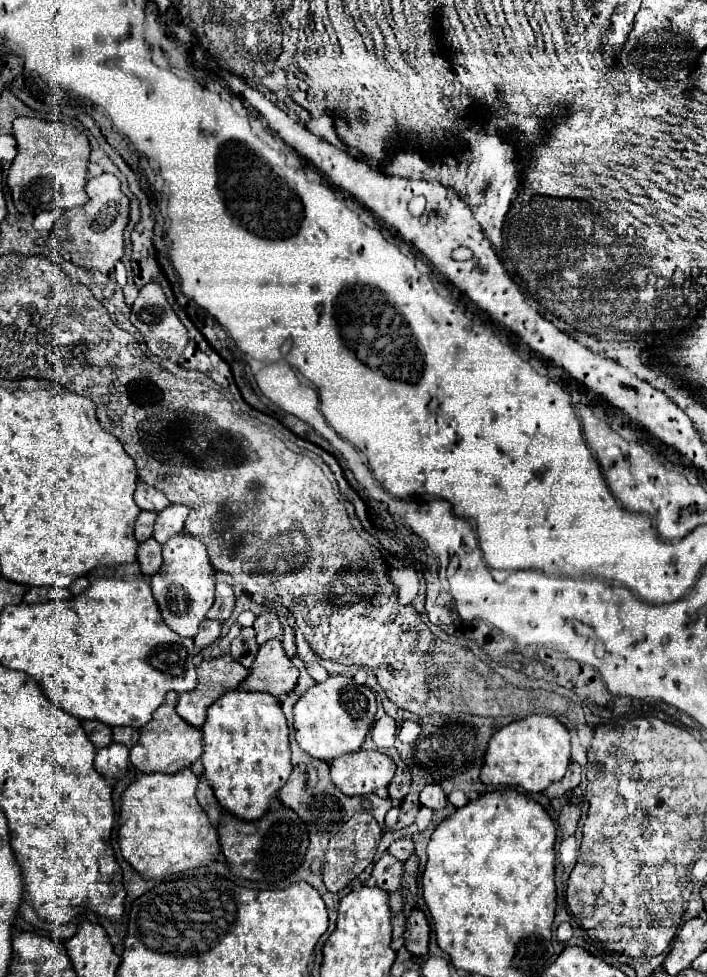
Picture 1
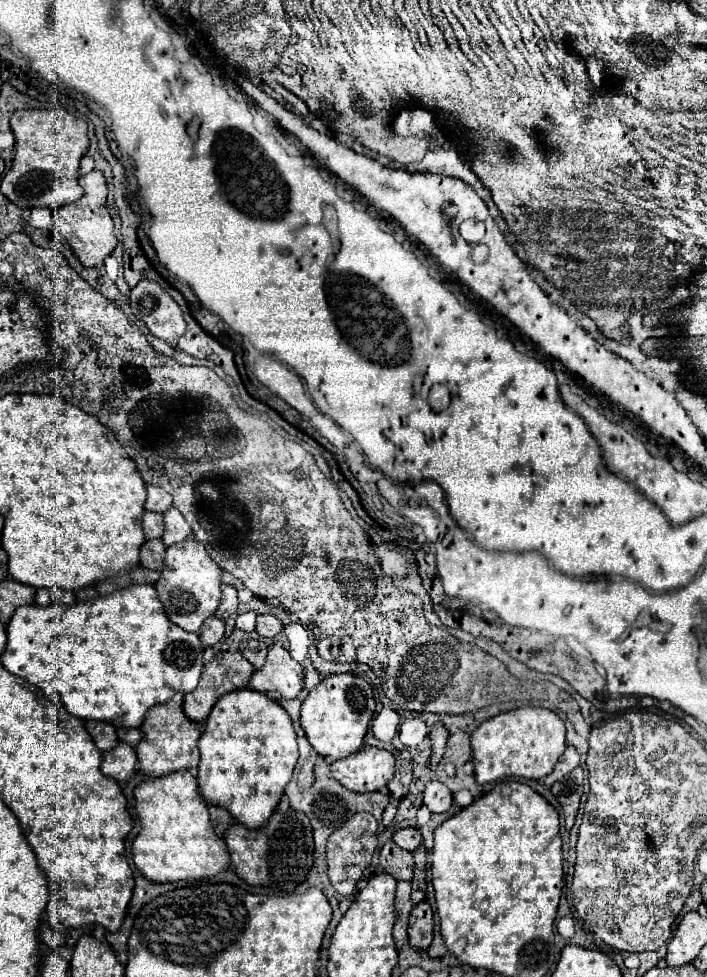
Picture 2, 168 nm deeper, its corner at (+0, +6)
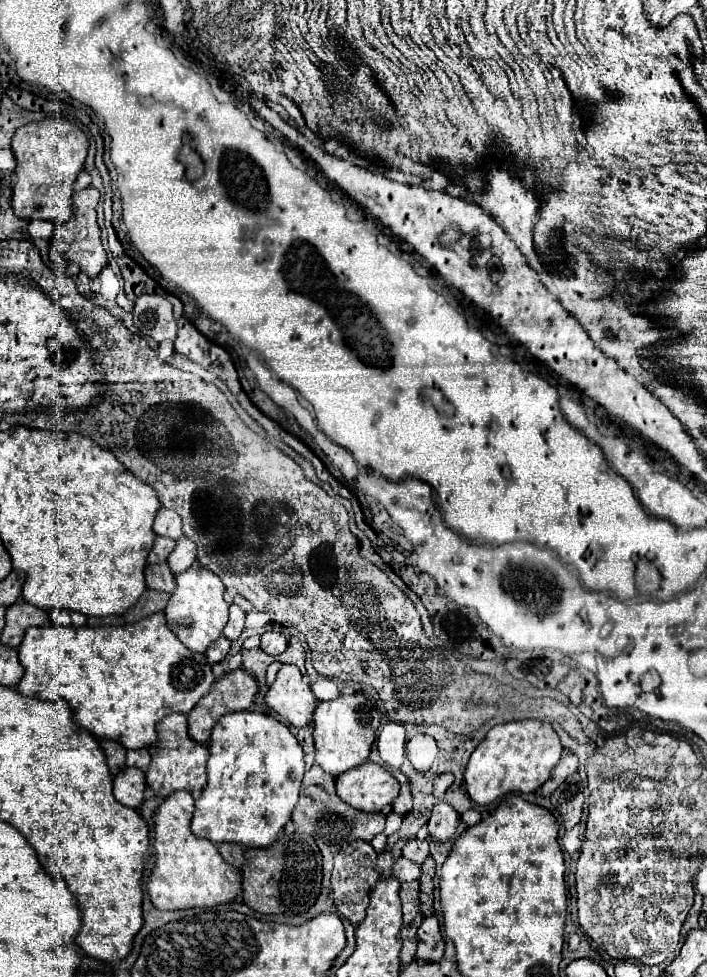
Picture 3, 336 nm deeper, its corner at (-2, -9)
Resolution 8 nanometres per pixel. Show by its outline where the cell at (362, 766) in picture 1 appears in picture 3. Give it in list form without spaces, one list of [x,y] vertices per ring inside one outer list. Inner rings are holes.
[[[364,763],[336,777],[338,797],[358,811],[382,811],[398,797],[398,781],[376,763]]]

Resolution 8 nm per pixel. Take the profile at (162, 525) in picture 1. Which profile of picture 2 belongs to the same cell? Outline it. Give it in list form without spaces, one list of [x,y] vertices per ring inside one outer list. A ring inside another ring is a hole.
[[[170,506],[168,512],[164,512],[164,526],[166,526],[166,530],[164,530],[162,542],[164,542],[166,546],[176,544],[176,542],[180,542],[180,540],[186,540],[186,538],[192,534],[188,522],[186,522],[184,516],[180,514],[180,510],[174,508],[174,506]]]

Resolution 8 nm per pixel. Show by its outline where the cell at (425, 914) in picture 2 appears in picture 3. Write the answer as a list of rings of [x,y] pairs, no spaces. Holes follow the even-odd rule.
[[[436,915],[422,921],[418,929],[418,951],[416,957],[424,961],[440,961],[444,955],[444,937],[440,933],[440,923]]]

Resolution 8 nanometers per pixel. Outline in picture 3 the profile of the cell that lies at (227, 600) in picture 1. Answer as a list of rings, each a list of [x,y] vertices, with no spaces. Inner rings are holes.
[[[230,605],[230,619],[228,619],[222,635],[230,641],[236,641],[240,637],[240,633],[244,631],[244,617],[246,617],[246,613],[238,605]]]

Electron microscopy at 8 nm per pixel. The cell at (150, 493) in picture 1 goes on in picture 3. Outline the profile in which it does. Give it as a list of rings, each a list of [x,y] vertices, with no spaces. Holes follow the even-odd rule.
[[[162,507],[162,509],[158,511],[156,519],[154,519],[154,533],[178,541],[178,539],[184,535],[184,533],[182,533],[180,515],[176,515],[172,509]]]

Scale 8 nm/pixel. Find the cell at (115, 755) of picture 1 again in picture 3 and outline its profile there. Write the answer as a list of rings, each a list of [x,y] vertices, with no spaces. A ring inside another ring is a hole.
[[[126,767],[124,771],[120,771],[114,779],[114,797],[130,807],[130,809],[138,809],[144,801],[144,773],[136,767]]]

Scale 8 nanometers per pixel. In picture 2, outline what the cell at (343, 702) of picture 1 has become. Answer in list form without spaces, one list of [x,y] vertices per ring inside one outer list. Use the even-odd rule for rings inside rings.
[[[330,674],[314,690],[308,692],[300,708],[300,726],[312,748],[326,758],[328,764],[362,748],[368,724],[374,716],[372,686],[356,674]]]

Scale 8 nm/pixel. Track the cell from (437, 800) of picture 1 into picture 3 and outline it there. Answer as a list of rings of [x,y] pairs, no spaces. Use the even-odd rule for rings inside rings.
[[[438,803],[438,805],[434,805],[432,817],[430,817],[430,821],[428,821],[430,837],[432,837],[436,843],[448,841],[448,839],[456,833],[458,823],[460,823],[460,815],[458,815],[448,803]]]

